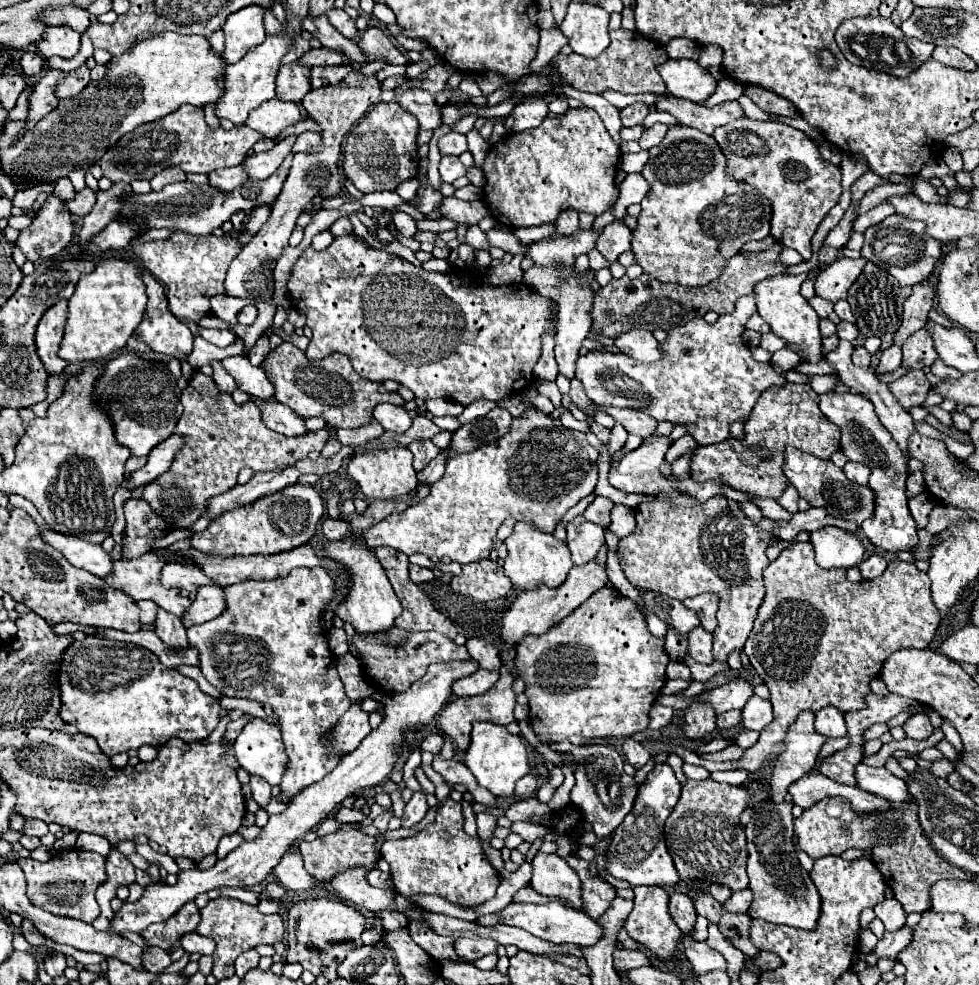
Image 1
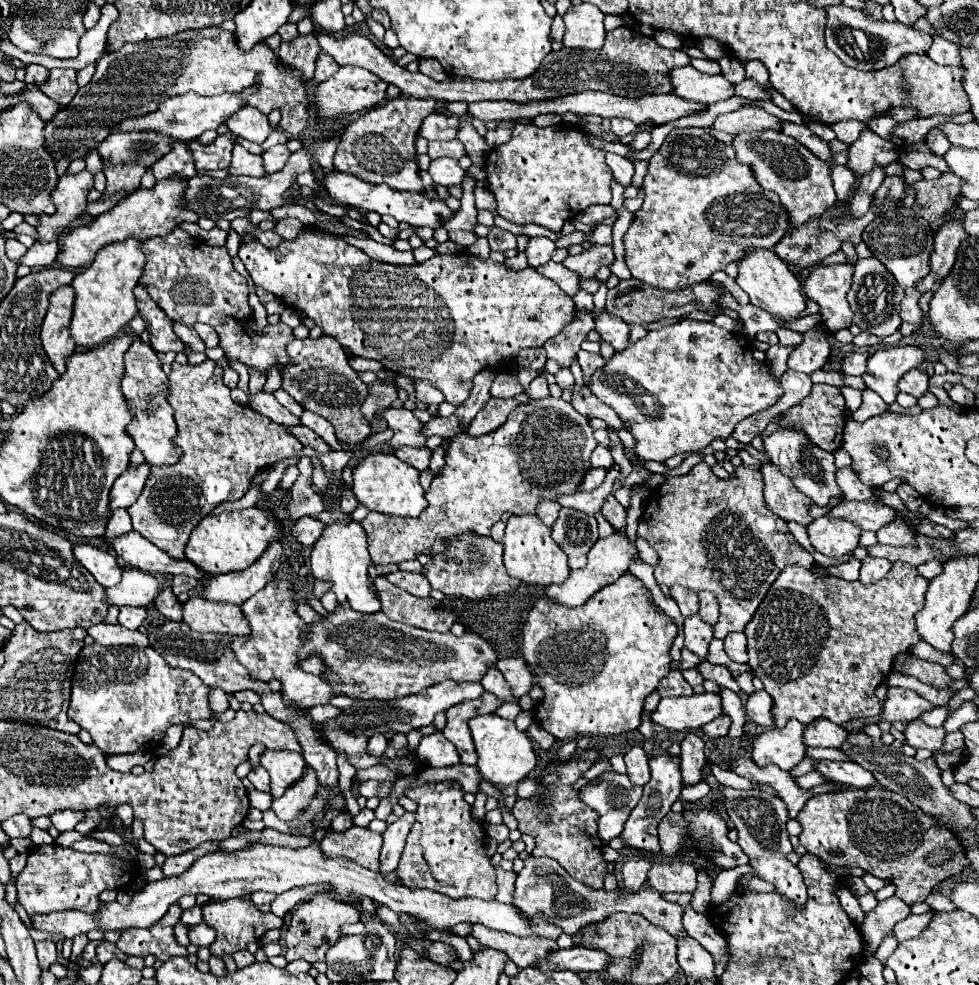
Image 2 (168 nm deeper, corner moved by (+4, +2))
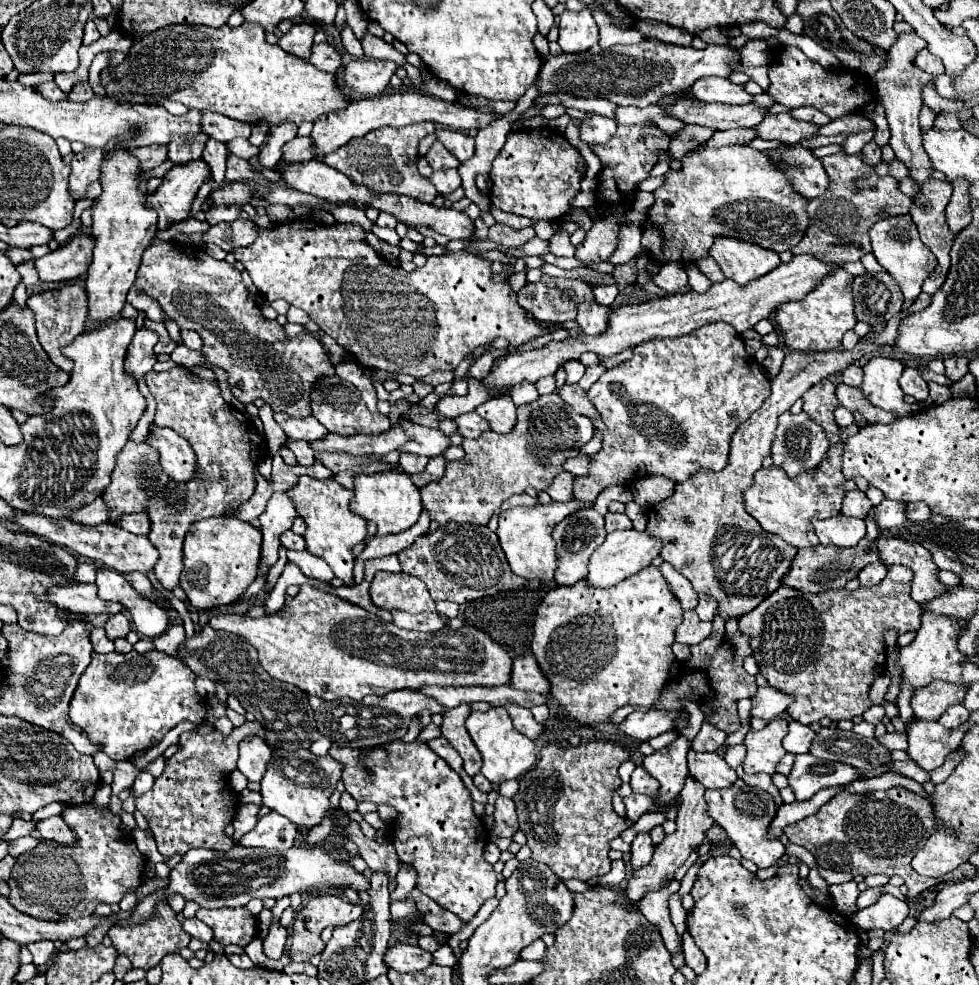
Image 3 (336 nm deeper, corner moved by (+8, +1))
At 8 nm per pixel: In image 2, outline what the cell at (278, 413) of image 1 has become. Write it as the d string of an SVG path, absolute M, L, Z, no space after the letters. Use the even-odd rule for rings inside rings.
M303 424L283 426L283 428L287 428L287 432L291 432L303 446L311 446L311 448L315 448L317 452L329 452L329 450L331 450L311 428L307 428L307 426L303 426Z

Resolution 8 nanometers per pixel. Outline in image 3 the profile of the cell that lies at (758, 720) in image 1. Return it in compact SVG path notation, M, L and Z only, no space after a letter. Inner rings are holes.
M759 687L757 693L751 697L751 703L753 703L751 717L773 721L787 711L787 707L793 703L793 697L771 687Z

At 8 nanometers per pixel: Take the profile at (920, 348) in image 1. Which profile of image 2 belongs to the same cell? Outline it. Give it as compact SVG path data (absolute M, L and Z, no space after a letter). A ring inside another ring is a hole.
M893 346L885 350L877 350L867 360L867 370L863 374L863 380L867 388L877 392L887 404L895 402L897 396L897 382L899 378L919 368L925 360L925 350L919 346Z

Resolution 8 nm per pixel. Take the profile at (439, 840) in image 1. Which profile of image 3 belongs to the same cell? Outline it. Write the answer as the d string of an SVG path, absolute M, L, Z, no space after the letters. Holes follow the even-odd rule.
M391 741L369 753L331 745L329 755L343 765L345 791L357 801L385 803L397 811L391 823L393 845L403 863L417 869L417 889L455 913L461 921L477 915L483 901L495 897L497 875L483 859L487 829L473 813L473 799L457 773L423 741Z

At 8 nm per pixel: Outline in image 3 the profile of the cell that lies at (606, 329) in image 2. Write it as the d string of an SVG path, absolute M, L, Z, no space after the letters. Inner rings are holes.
M583 303L577 309L577 325L581 327L583 333L587 335L599 335L607 329L611 307L603 307L599 303Z

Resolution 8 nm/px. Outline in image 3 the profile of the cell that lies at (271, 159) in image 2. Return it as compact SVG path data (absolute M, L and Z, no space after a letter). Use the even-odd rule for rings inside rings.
M295 137L283 147L283 161L285 163L303 163L315 157L315 145L309 137Z

